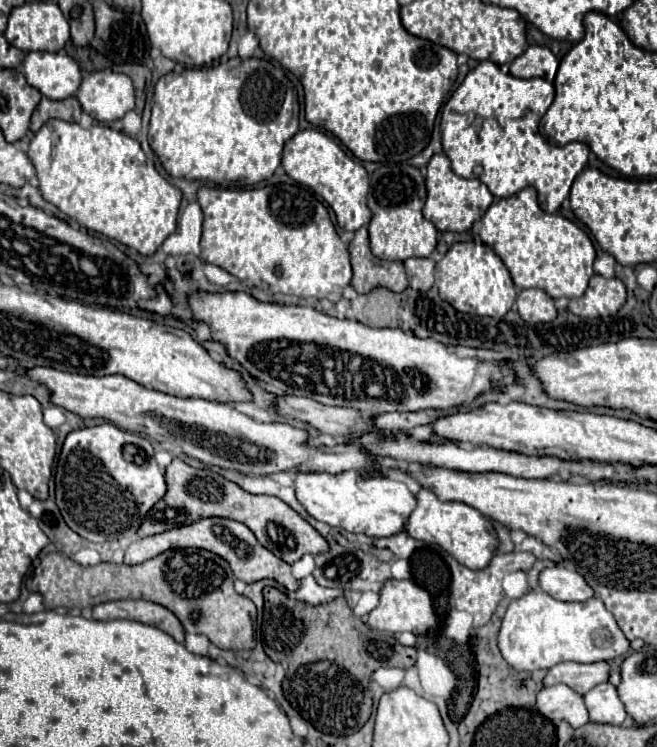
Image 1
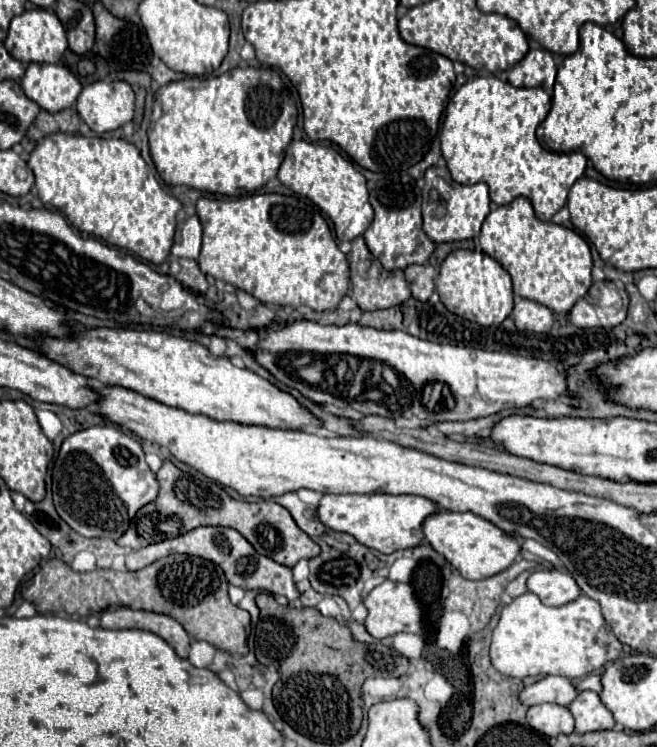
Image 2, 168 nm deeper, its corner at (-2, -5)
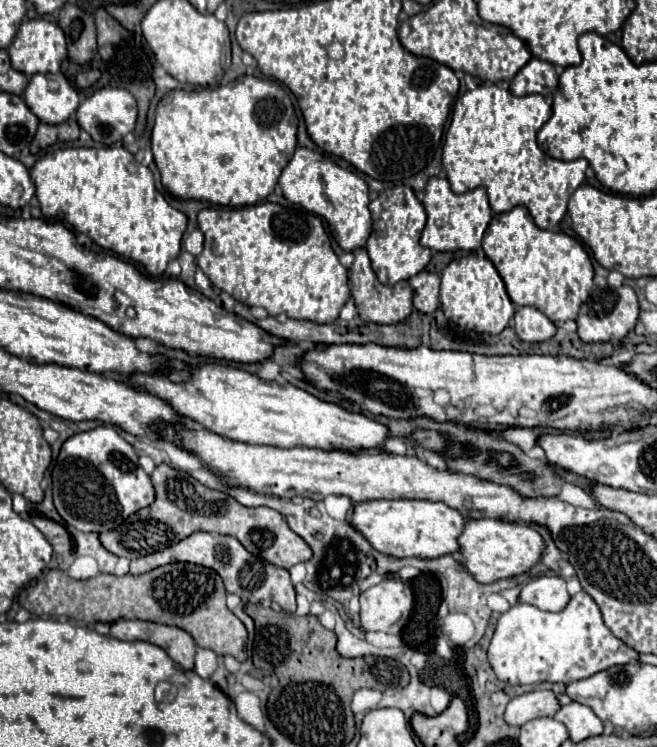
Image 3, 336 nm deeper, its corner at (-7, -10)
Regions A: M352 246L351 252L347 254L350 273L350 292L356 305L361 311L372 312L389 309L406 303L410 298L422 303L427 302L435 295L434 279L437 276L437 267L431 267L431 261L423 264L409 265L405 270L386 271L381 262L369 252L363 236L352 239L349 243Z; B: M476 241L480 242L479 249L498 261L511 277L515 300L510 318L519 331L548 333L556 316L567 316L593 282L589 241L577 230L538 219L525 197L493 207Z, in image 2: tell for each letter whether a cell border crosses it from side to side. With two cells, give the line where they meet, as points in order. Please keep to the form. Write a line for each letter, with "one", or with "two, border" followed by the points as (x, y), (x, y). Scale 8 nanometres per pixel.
A: two, border (404, 270), (403, 274), (412, 297)
B: two, border (515, 297), (520, 296), (536, 300), (544, 304), (555, 316)

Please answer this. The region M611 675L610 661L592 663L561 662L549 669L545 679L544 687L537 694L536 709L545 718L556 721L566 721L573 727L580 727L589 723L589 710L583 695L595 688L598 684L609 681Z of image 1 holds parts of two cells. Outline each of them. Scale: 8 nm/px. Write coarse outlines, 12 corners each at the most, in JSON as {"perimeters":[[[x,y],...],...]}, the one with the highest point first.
{"perimeters":[[[567,661],[549,669],[543,683],[563,683],[585,695],[609,681],[610,661]],[[544,685],[536,709],[573,727],[590,721],[583,695]]]}

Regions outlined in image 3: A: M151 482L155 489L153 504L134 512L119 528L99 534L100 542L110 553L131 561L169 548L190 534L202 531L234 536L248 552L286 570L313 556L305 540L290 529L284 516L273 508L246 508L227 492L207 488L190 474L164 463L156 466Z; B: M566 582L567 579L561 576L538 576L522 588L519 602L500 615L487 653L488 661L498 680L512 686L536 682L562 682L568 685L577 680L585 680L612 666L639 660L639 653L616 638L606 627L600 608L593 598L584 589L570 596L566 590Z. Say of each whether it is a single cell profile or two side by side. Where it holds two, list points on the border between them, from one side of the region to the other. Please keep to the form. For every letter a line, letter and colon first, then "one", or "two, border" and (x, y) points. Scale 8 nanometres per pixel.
A: one
B: two, border (571, 596), (565, 606), (559, 611), (548, 611), (532, 603), (519, 601)

